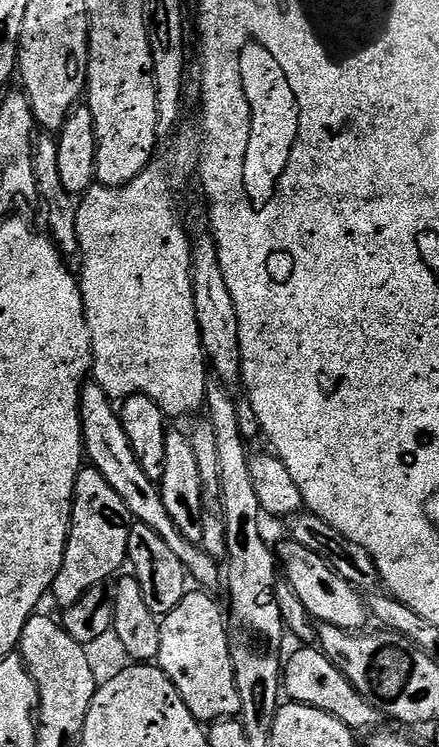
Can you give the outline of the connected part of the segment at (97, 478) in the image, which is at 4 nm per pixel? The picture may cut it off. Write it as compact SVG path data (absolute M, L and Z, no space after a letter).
M81 467L72 495L72 525L68 531L66 554L62 558L62 570L58 570L58 578L54 578L50 589L51 599L56 599L61 609L69 608L78 602L78 598L82 598L82 594L101 587L108 582L104 580L113 575L112 580L121 571L119 568L125 567L128 559L131 529L126 502L118 498L110 482L106 482L96 468Z

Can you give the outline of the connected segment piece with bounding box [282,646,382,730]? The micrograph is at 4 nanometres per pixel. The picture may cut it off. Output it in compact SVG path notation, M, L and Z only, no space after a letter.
M300 646L298 648L300 649L286 660L282 668L282 688L289 701L309 704L312 708L338 718L338 722L353 730L359 728L372 730L381 723L382 717L378 709L370 702L366 702L366 698L362 698L358 690L354 690L346 674L342 674L342 670L338 670L338 666L334 666L334 662L330 662L330 658L325 656L319 647Z

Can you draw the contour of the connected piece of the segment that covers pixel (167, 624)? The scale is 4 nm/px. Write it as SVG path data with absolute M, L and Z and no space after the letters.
M189 590L185 592L182 602L178 602L178 606L160 620L162 646L158 666L168 675L170 682L174 682L174 686L178 690L178 694L182 694L190 714L194 714L194 718L201 722L236 718L240 714L238 686L232 665L233 645L228 644L228 628L224 625L224 616L226 620L225 609L224 612L220 609L219 602L212 597L212 594L204 590Z

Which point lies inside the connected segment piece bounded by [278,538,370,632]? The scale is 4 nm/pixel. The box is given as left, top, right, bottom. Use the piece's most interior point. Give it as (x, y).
(329, 599)

